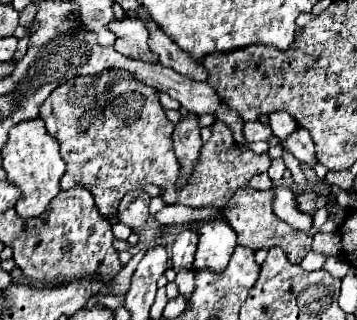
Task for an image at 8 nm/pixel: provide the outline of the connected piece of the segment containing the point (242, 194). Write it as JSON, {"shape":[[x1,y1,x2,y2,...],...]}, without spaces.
{"shape":[[242,188,238,190,228,202,224,208,220,208,220,214,214,218,206,218,206,220,200,220,200,222,192,222,190,230,192,232,198,232,198,228,202,226,202,222,210,222,210,220,228,220,230,228,236,232,236,244,240,246,246,246,250,250,260,250,260,248,274,248,274,246,280,246,286,254,288,254,288,260,292,264,300,264,302,258,312,250,312,236,306,234,306,232,300,232,300,230,294,230,292,226,288,226,286,222,282,222,274,210,272,210,272,200,274,200,274,192,272,190,254,190,254,188]]}

